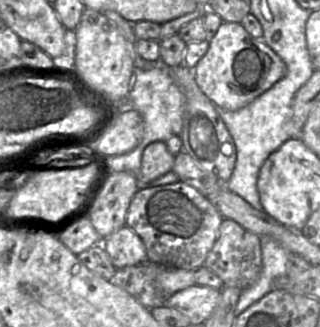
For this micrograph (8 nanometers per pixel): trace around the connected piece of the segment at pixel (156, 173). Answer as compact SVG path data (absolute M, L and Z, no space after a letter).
M154 141L146 146L142 153L138 181L149 183L169 171L174 165L175 155L171 154L164 141Z

